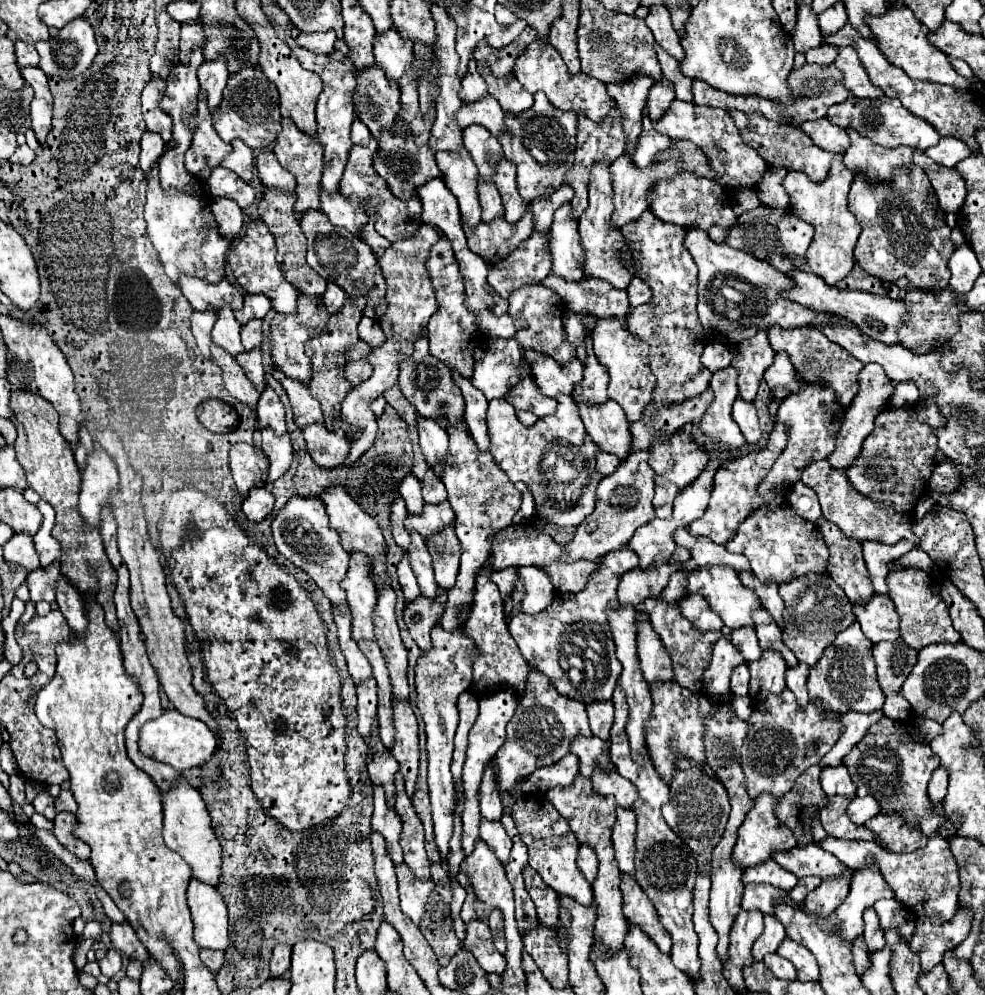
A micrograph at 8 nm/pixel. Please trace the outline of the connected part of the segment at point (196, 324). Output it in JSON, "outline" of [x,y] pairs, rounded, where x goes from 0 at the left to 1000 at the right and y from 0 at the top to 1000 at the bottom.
{"outline":[[[212,308],[210,312],[206,314],[196,314],[194,318],[194,334],[200,342],[200,348],[202,352],[208,356],[208,360],[212,360],[212,346],[214,346],[214,332],[216,332],[216,326],[218,326],[218,312]]]}

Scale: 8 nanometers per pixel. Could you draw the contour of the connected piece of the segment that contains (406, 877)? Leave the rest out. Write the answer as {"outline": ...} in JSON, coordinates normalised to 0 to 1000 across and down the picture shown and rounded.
{"outline":[[[413,868],[401,870],[401,878],[403,878],[403,886],[405,886],[407,915],[425,931],[427,921],[431,917],[431,909],[436,907],[436,901],[442,890],[438,884],[425,884],[421,878],[417,878]]]}

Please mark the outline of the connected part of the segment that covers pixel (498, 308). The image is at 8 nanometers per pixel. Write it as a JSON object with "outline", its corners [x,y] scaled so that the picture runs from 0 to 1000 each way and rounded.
{"outline":[[[494,287],[494,289],[496,289],[496,293],[498,293],[501,302],[503,302],[503,306],[501,306],[498,314],[501,314],[503,318],[511,318],[511,316],[515,314],[515,310],[517,310],[517,302],[511,302],[511,299],[507,299],[507,295],[505,295],[503,291],[498,291],[498,287]]]}

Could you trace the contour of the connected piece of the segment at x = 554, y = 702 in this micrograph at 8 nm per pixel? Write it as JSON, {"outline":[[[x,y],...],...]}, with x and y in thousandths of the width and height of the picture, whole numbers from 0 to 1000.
{"outline":[[[539,671],[535,679],[535,691],[527,702],[525,716],[515,728],[515,744],[503,758],[507,792],[521,794],[529,782],[541,778],[545,772],[563,768],[578,756],[580,742],[588,738],[600,740],[594,708],[568,697],[553,677],[549,677],[545,671]]]}

